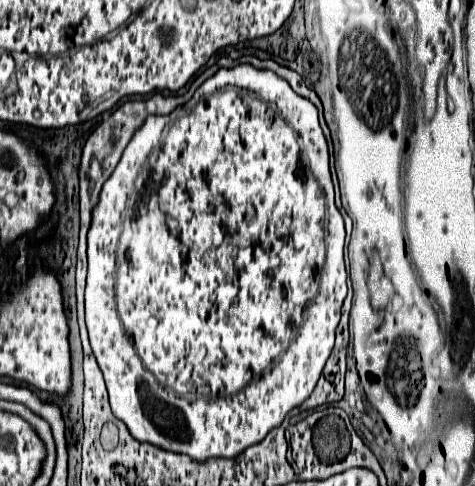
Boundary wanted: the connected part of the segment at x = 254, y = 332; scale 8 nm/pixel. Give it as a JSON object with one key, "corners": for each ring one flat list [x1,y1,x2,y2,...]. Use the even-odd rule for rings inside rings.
{"corners":[[240,63,240,65,230,67,230,69,222,67,196,89,196,93,188,103,184,103,182,107,172,111,172,115,148,115,146,117,146,121,136,129,134,137,126,145,122,159,116,165,114,173,102,185,100,199,98,199,96,207,92,209,92,223,90,223,90,231,88,231,88,273,84,293,85,322,88,335,90,335,90,347,92,347,96,361,98,361,98,367,104,375,104,381,106,381,106,387,110,393,112,413,128,427,130,435,136,441,150,443,150,445,160,447,164,451,184,453,198,463,204,463,212,457,234,459,240,453,244,453,248,447,260,443,274,427,278,427,284,421,284,417,294,407,300,407,310,397,310,393,314,391,314,387,322,375,322,369,324,369,324,365,332,353,334,331,340,323,340,309,342,309,342,303,344,303,348,292,348,273,344,261,346,231,344,219,340,214,335,205,334,185,330,179,330,171,328,171,328,145,326,145,326,139,324,139,320,123,318,123,318,109,306,97,296,95,292,91,292,87,282,77,274,75,270,69,256,69,250,63],[314,295,316,295,314,305,308,309,306,321,300,325,300,315,304,315,304,307,308,307,308,299,312,299]]}

